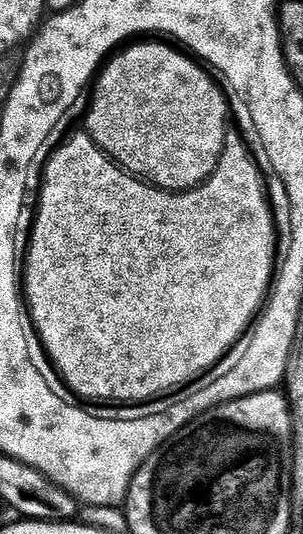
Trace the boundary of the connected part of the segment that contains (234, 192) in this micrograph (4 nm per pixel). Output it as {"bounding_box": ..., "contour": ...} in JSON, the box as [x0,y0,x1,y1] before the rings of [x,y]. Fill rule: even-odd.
{"bounding_box":[20,134,271,418],"contour":[[[229,134],[229,148],[223,148],[216,170],[195,190],[159,190],[133,177],[128,169],[120,170],[117,166],[120,165],[107,157],[96,144],[80,137],[61,146],[61,154],[49,162],[45,198],[41,198],[41,218],[37,218],[37,230],[33,230],[33,250],[29,250],[28,259],[35,264],[20,267],[25,310],[29,314],[35,312],[35,322],[31,320],[23,324],[23,333],[27,336],[26,346],[31,352],[31,364],[39,368],[47,383],[54,381],[54,366],[61,373],[62,380],[81,397],[81,409],[103,418],[109,414],[114,418],[121,417],[125,406],[129,402],[137,402],[137,398],[153,398],[153,394],[171,392],[171,387],[177,386],[177,382],[185,382],[185,378],[198,375],[201,366],[209,366],[209,362],[221,354],[221,346],[225,346],[225,350],[229,348],[229,340],[234,336],[233,311],[237,307],[237,300],[259,292],[266,272],[266,226],[263,222],[247,224],[247,218],[263,218],[271,208],[270,199],[265,199],[267,184],[257,180],[257,170],[249,166],[249,158],[245,158],[245,150],[241,149],[241,142],[237,142],[233,134]]]}

